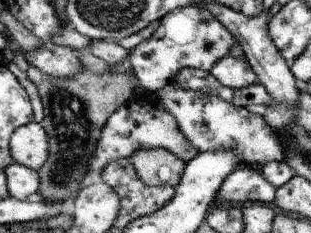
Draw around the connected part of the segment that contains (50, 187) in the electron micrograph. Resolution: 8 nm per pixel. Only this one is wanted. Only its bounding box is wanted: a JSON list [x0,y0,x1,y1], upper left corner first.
[26,53,140,202]

